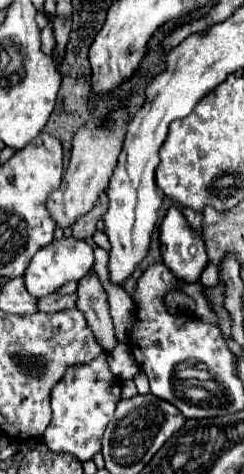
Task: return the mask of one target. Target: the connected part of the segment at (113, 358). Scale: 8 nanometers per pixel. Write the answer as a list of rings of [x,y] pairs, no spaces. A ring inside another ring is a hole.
[[[118,343],[116,349],[112,353],[108,353],[108,363],[110,363],[110,371],[120,379],[120,381],[128,381],[134,379],[140,373],[140,367],[136,365],[128,343]]]

